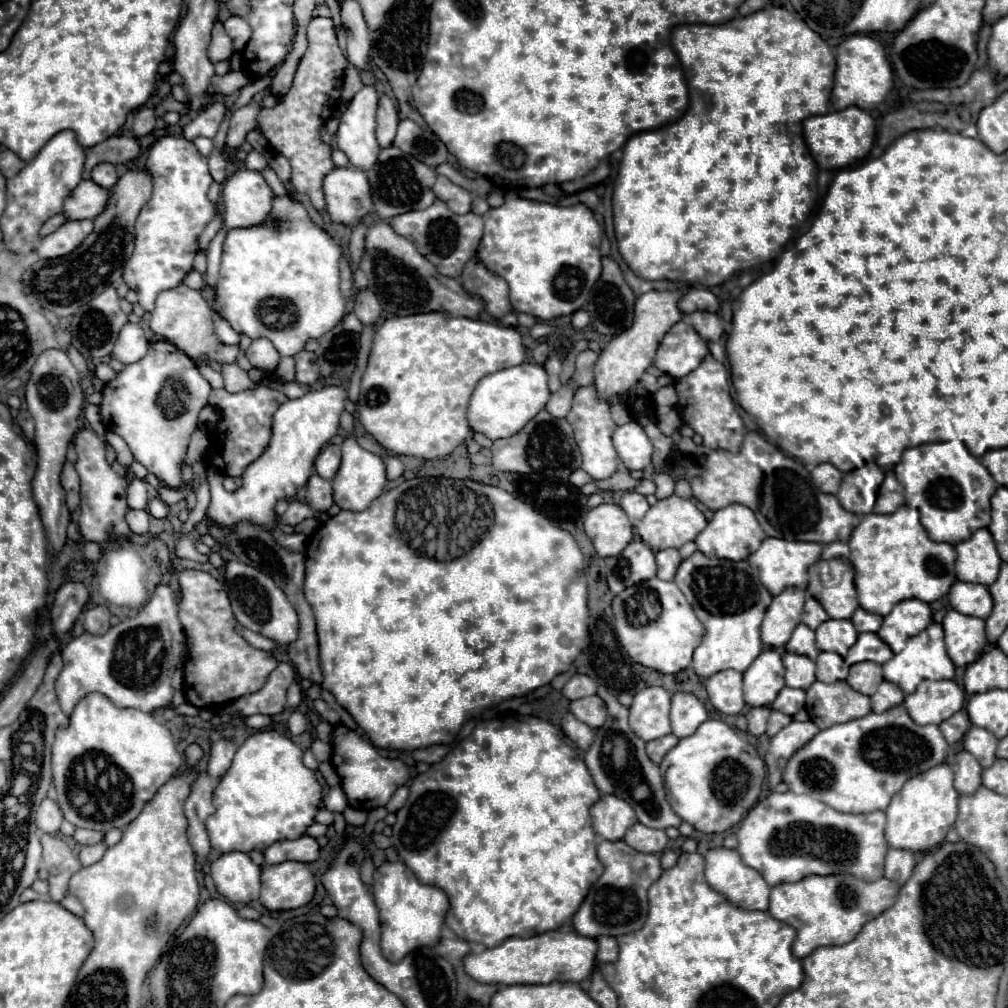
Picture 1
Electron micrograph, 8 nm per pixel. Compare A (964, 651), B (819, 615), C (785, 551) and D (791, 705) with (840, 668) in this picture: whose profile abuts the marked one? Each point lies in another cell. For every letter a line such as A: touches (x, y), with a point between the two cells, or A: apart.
A: apart
B: apart
C: apart
D: apart

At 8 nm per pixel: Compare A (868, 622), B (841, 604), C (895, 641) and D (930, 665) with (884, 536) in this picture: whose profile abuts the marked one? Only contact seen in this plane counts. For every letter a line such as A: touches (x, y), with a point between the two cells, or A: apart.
A: touches (870, 611)
B: touches (855, 588)
C: touches (908, 599)
D: apart

